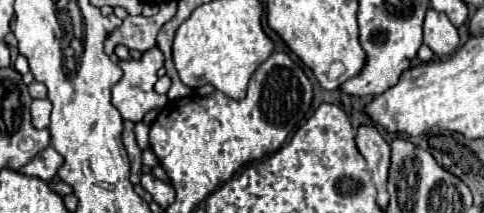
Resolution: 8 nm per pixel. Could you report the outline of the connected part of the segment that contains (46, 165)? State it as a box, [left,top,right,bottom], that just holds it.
[20,147,64,181]

